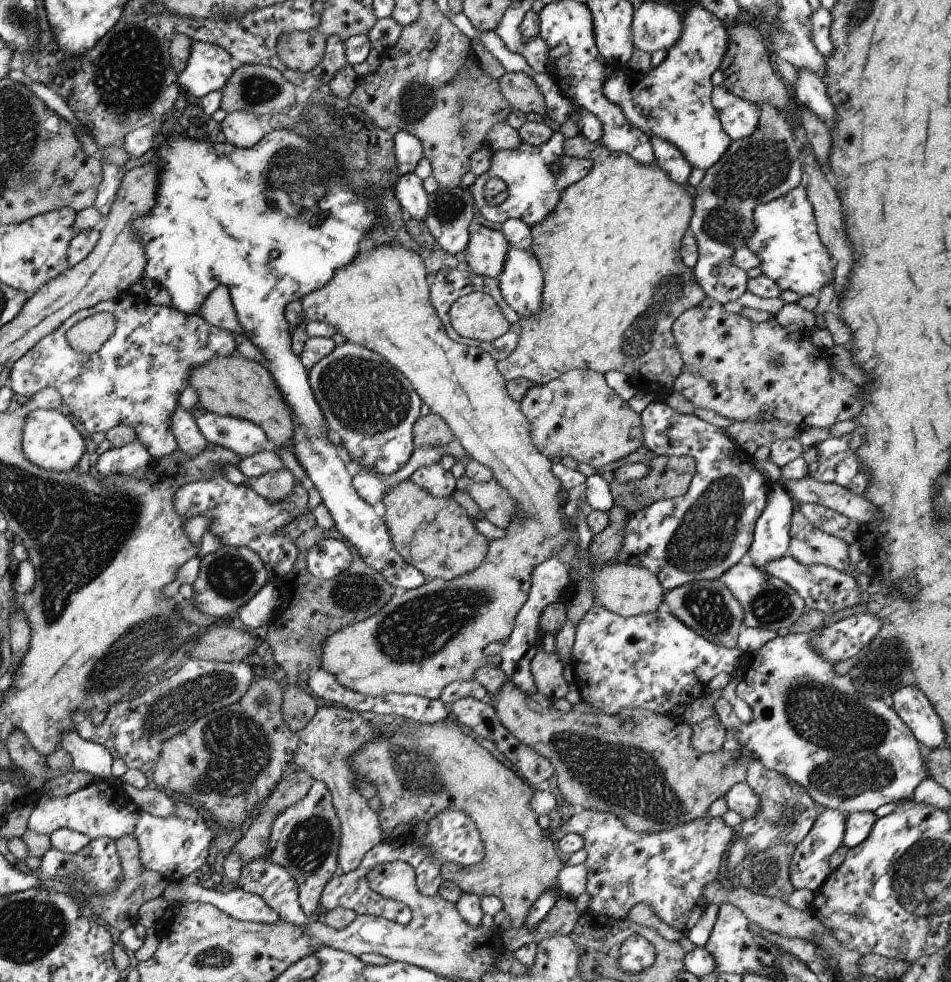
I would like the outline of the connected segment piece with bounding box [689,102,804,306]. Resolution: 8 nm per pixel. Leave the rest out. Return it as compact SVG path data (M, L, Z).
M769 102L761 104L760 124L756 126L752 136L734 140L728 150L722 154L722 158L710 166L705 172L702 181L693 188L694 212L689 221L690 234L696 238L698 244L698 261L693 268L694 278L702 287L705 296L712 298L724 306L728 302L739 299L747 290L748 274L742 268L738 268L732 262L734 250L746 244L746 240L754 234L754 220L752 212L758 204L766 201L772 202L774 198L784 196L804 181L804 170L802 170L802 153L797 135L801 135L799 123L790 126L790 122L778 112Z

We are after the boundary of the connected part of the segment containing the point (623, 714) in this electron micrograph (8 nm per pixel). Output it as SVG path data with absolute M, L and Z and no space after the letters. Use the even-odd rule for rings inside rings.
M508 680L491 705L500 722L514 738L550 760L556 773L558 790L568 802L569 811L584 808L610 812L616 814L624 821L626 828L634 832L662 832L707 816L708 808L714 800L718 800L735 784L745 782L747 778L746 768L749 755L752 754L726 749L715 753L698 752L691 742L693 730L690 724L683 722L681 716L667 717L638 708L626 708L617 715L560 712L549 699L538 697L533 700ZM626 720L632 720L636 724L634 730L624 730Z

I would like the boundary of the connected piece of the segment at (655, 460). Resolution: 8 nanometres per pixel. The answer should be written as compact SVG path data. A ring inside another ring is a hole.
M643 445L638 448L638 450L632 452L632 454L628 454L626 458L602 466L602 468L598 470L598 473L602 475L602 478L604 478L606 482L608 482L608 478L610 478L610 492L614 494L614 504L619 507L624 507L631 516L643 508L648 508L648 506L654 504L655 501L675 499L676 497L684 496L691 480L696 474L696 468L695 460L692 456L656 456L651 453L650 449ZM629 462L648 462L650 473L645 478L642 478L642 480L636 480L628 484L622 484L622 482L614 480L615 469Z

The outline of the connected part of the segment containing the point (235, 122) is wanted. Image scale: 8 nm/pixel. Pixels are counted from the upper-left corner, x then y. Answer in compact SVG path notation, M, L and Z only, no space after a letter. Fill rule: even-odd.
M242 111L228 113L220 126L226 142L241 148L254 146L268 132L265 116Z

